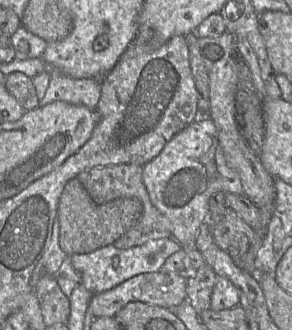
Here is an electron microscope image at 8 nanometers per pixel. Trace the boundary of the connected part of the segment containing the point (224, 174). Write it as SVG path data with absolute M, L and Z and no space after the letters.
M199 116L143 166L143 183L152 204L169 220L171 237L183 248L194 248L198 230L207 221L212 194L243 194L239 176L227 165L217 128L209 116Z

